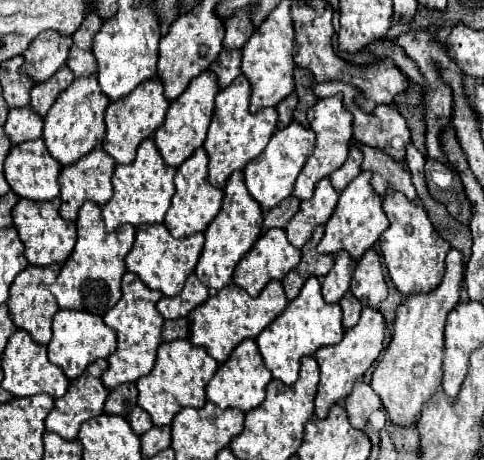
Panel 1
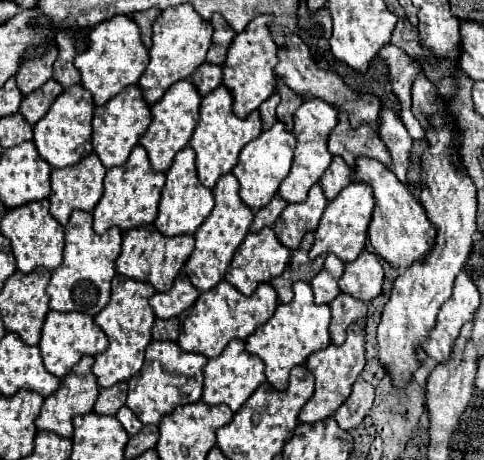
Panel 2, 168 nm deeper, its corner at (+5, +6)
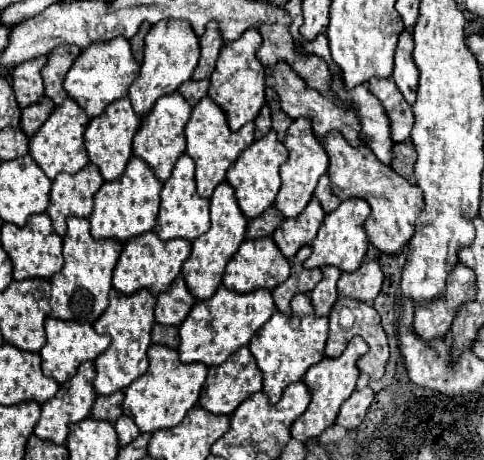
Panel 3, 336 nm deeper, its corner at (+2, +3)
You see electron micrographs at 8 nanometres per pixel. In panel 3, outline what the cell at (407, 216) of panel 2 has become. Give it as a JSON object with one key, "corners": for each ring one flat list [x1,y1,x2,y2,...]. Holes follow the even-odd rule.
{"corners":[[331,131,321,141,327,155,329,155,329,169,327,175,331,179,333,193,345,201,349,197,361,197,369,203,371,215,365,221,365,231,369,241,383,253,399,253,415,231,415,221,421,211,421,189,409,183,405,177,397,175,389,165,381,163,369,147,359,145,353,147,345,141,345,137,337,131]]}

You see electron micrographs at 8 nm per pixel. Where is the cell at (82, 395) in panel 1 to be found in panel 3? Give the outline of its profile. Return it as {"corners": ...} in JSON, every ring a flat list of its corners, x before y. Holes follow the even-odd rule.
{"corners":[[91,361,81,363,81,367,77,369,75,377,65,381,57,395,53,399,49,399,47,403,41,405,41,417,35,425,35,435,43,441,51,441,51,443,65,443,67,439,67,431,69,431,69,423,77,423,89,417,89,411,93,407,95,401,95,389,93,389,93,379,95,379,95,367]]}

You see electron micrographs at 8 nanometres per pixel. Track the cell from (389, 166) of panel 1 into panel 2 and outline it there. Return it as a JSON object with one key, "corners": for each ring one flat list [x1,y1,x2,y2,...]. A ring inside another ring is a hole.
{"corners":[[340,112,340,122,332,130,328,146,330,152,342,156,352,170,356,168,358,158,374,158,388,168,392,166,392,156,386,150,386,144,374,132,374,128,370,128,368,124,362,124,362,128,350,128,346,112]]}

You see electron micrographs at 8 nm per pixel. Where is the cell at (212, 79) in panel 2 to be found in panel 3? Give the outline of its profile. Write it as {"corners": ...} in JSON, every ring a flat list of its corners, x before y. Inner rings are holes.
{"corners":[[209,79,205,81,185,81,179,87,179,93,185,97,185,101,193,107,199,103,199,99,203,99,207,95,207,87,209,87]]}

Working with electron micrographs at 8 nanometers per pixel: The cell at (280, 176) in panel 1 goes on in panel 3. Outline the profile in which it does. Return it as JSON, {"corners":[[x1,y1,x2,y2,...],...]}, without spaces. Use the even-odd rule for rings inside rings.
{"corners":[[269,131,265,137,255,141,251,147,247,147,237,161,227,171,227,183,235,189,235,199,239,203,241,213,247,219,259,217,265,209,269,209,275,201,275,195,279,191,281,179,279,179,279,167,287,159,285,145,277,139,275,131]]}

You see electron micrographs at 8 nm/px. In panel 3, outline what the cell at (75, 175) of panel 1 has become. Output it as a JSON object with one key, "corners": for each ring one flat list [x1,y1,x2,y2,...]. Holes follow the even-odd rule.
{"corners":[[87,165,81,171,69,175,61,173,51,185,51,203,47,215,51,217,57,235,65,235,67,217,89,217,93,209,93,197,103,185,103,177,95,165]]}

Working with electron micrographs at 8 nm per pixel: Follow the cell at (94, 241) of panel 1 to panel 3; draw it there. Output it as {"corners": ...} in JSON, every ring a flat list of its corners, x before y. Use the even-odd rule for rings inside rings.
{"corners":[[79,217,67,219,67,235,63,237,63,259,65,265,59,273,51,277,51,313,53,319,77,321,77,323,93,323,107,307,111,275,115,263,121,253,121,243,115,239,99,239,95,241,89,233,89,221]]}

